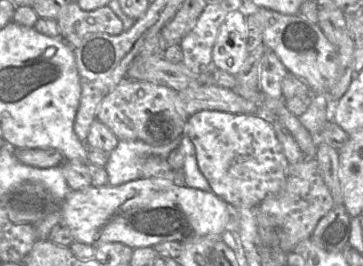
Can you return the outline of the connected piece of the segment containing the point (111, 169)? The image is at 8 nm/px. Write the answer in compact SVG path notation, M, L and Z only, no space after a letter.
M180 139L163 146L151 146L142 141L120 140L115 149L109 153L109 159L104 167L108 174L108 184L119 186L142 178L141 166L145 158L155 155L166 159L179 144Z

